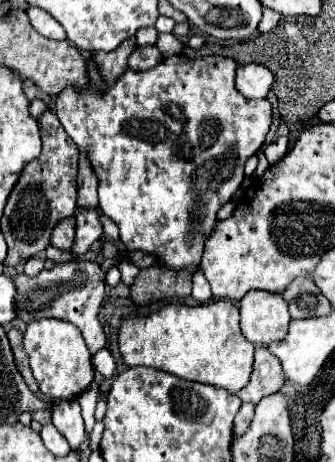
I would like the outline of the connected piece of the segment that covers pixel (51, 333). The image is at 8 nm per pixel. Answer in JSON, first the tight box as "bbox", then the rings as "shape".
{"bbox":[23,320,95,400],"shape":[[[41,320],[27,326],[23,334],[25,352],[29,354],[31,370],[39,382],[39,390],[57,400],[69,400],[79,396],[93,382],[95,368],[91,364],[91,352],[85,346],[85,340],[77,326],[61,320]]]}

